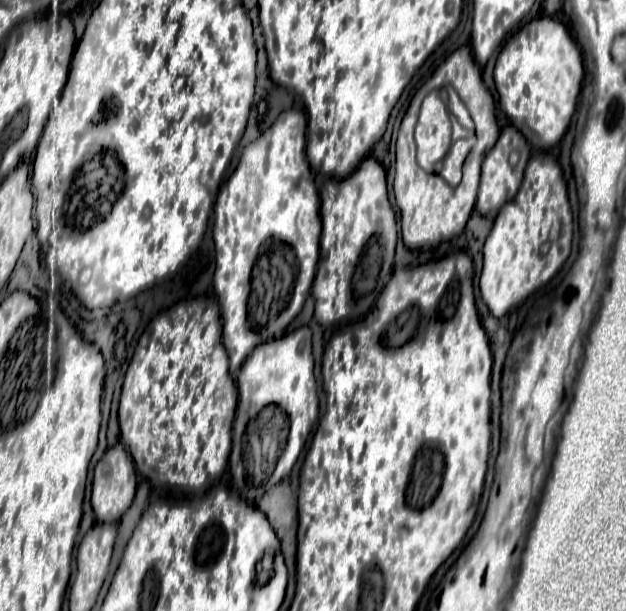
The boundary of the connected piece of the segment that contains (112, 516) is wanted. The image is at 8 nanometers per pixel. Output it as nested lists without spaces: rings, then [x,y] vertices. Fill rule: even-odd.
[[[116,443],[102,455],[102,459],[94,467],[92,509],[94,509],[96,519],[104,521],[104,523],[116,523],[120,519],[120,515],[130,507],[130,503],[134,499],[134,491],[136,491],[136,473],[134,473],[132,459],[126,453],[126,449],[120,443]]]

